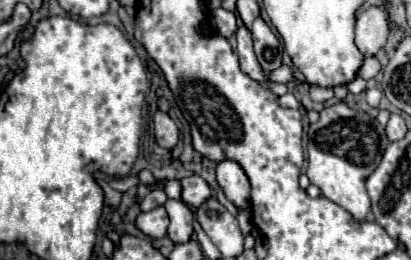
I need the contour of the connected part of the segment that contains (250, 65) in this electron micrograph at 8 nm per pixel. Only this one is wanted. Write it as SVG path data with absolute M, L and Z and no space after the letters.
M244 24L236 30L236 40L238 40L240 66L244 68L244 72L248 72L248 76L252 76L254 80L264 80L266 76L264 76L264 72L254 56L254 50L252 50L252 34Z

